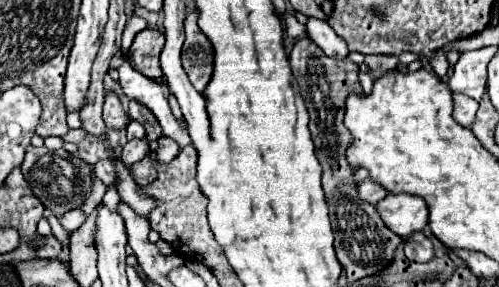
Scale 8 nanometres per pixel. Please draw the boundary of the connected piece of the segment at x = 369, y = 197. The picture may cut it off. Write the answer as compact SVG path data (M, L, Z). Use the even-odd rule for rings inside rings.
M371 180L359 182L357 192L359 192L359 198L369 204L377 204L381 198L387 196L387 190L383 186L377 186L377 182L371 182Z

